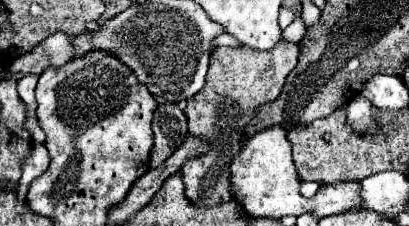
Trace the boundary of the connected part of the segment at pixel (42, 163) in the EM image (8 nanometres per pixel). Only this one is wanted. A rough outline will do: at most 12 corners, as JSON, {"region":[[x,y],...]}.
{"region":[[34,142],[16,190],[26,198],[32,180],[48,168],[48,150]]}

